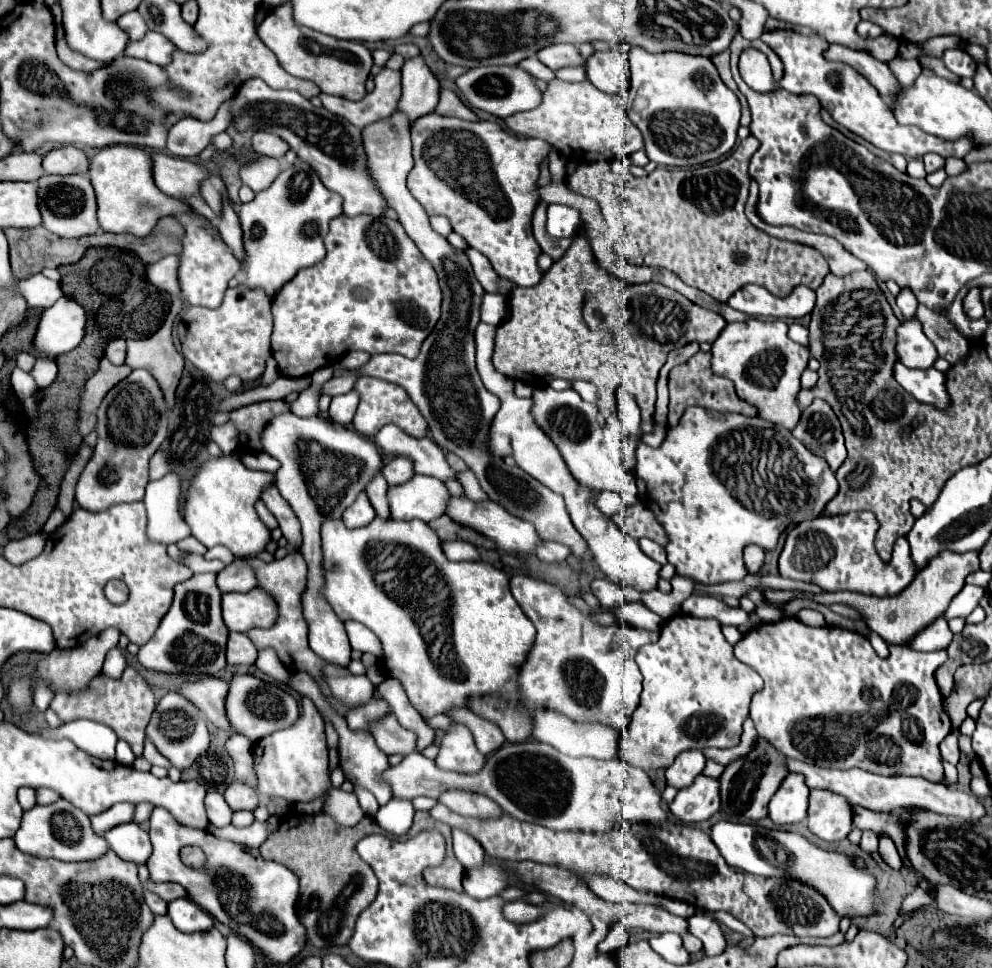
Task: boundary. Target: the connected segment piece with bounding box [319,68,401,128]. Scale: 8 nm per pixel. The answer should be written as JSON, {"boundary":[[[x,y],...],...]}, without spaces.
{"boundary":[[[383,68],[375,76],[375,90],[367,94],[363,100],[345,100],[331,94],[319,94],[323,106],[337,114],[347,118],[351,124],[365,128],[381,118],[389,118],[399,102],[401,96],[401,72]]]}

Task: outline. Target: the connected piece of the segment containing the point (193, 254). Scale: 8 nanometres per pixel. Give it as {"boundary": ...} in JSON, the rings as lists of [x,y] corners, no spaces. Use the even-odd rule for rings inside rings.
{"boundary":[[[177,214],[179,222],[185,226],[187,234],[183,238],[183,252],[181,252],[181,266],[179,266],[179,282],[183,290],[183,298],[193,306],[205,306],[205,308],[217,308],[223,302],[223,294],[227,290],[229,280],[241,270],[239,260],[229,252],[225,242],[205,230],[205,220],[199,216],[187,216]]]}

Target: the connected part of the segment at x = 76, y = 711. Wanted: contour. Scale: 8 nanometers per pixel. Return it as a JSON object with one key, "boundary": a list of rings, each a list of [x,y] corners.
{"boundary":[[[99,674],[85,690],[77,692],[77,694],[57,692],[51,702],[51,708],[65,722],[87,718],[87,720],[107,724],[109,728],[115,730],[119,740],[125,740],[131,746],[135,756],[141,756],[145,726],[155,710],[155,696],[145,680],[143,680],[143,684],[121,684],[121,680],[113,680],[113,678],[107,678],[105,674]]]}

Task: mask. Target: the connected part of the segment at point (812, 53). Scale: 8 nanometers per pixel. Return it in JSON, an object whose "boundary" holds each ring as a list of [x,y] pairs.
{"boundary":[[[793,28],[767,30],[761,36],[761,40],[767,42],[783,62],[785,76],[779,88],[785,88],[793,94],[817,96],[821,106],[831,114],[831,118],[837,124],[865,138],[873,146],[885,152],[899,152],[905,158],[921,158],[927,152],[935,152],[943,158],[949,158],[949,156],[963,158],[969,150],[975,148],[973,138],[959,138],[957,142],[945,142],[943,138],[933,138],[931,134],[925,134],[915,126],[901,126],[895,120],[889,104],[877,94],[877,90],[865,78],[861,78],[861,74],[857,74],[857,70],[853,70],[849,64],[827,62],[823,58],[821,52],[827,48],[827,42],[821,38],[821,34],[801,34],[799,30],[793,30]]]}

